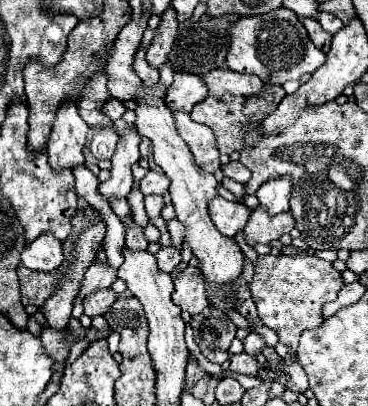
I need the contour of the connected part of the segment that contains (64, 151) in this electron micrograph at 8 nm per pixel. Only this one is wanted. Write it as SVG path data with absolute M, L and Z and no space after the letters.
M66 101L54 121L46 153L48 153L48 163L56 171L64 169L76 169L84 165L84 141L86 141L86 131L88 125L84 119L78 115L78 109L74 101Z

